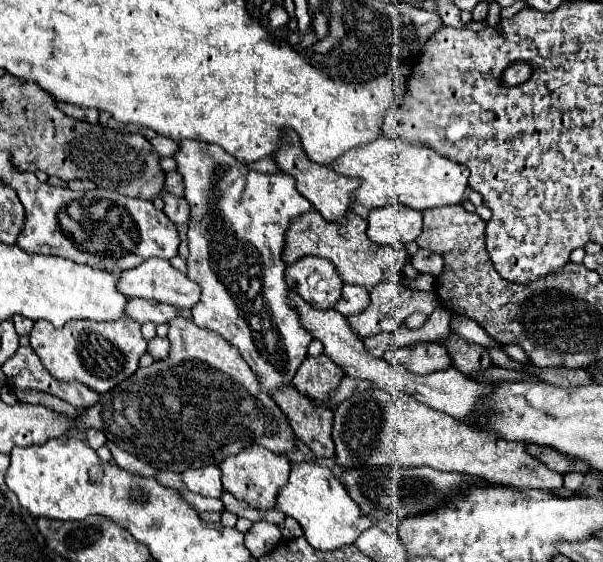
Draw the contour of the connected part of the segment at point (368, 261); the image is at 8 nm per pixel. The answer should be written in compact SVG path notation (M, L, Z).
M309 211L303 217L293 219L293 223L285 235L287 245L285 245L283 259L287 265L291 265L307 255L325 257L337 267L337 271L345 283L361 285L365 289L377 287L383 281L401 281L403 267L409 263L409 253L407 253L405 245L399 243L395 247L379 247L379 245L371 243L369 237L365 235L365 225L367 225L367 221L355 213L347 215L347 219L337 225L337 223L325 221L319 215L319 211Z

